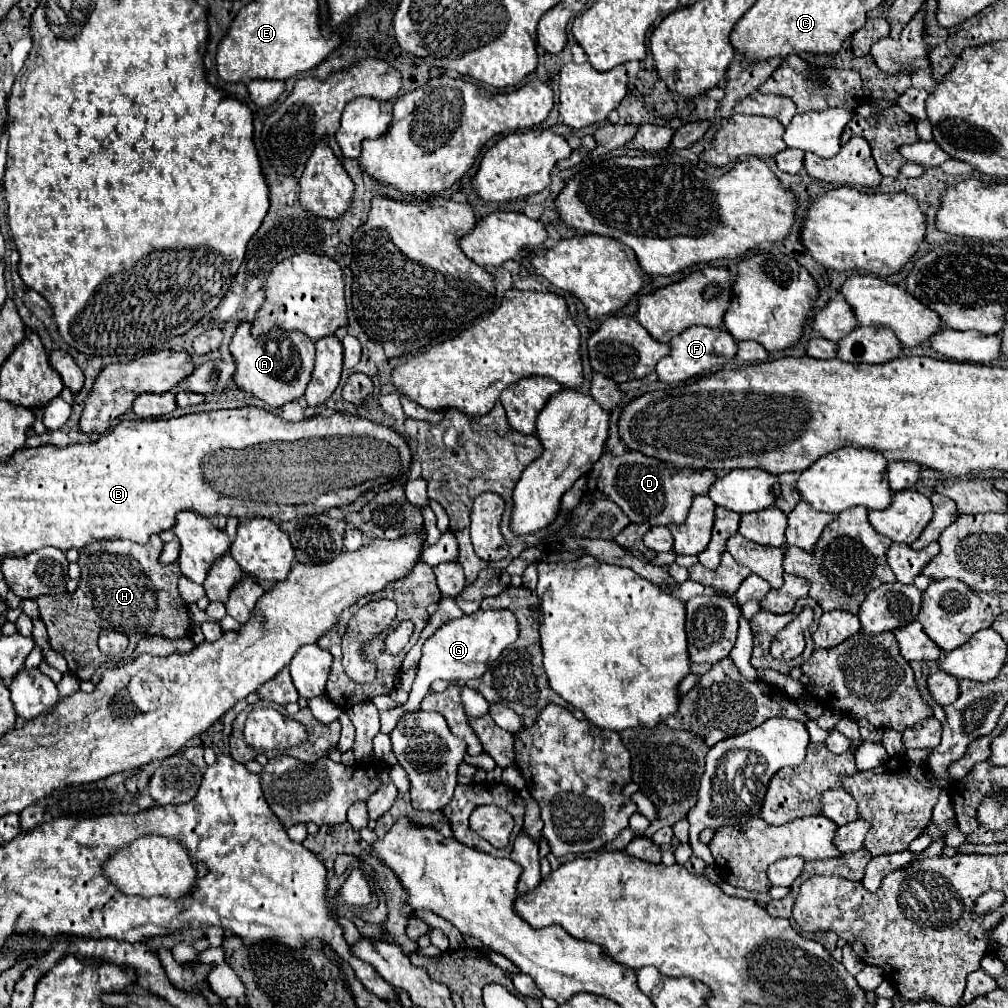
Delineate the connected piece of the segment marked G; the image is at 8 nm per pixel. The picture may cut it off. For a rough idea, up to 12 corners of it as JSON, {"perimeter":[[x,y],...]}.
{"perimeter":[[479,609],[423,645],[407,703],[381,715],[391,733],[437,679],[481,677],[519,637],[509,609]]}

